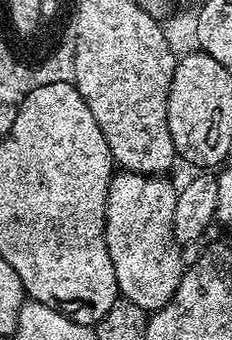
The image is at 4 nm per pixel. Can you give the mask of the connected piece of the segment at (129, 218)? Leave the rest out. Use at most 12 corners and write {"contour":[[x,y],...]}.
{"contour":[[117,171],[104,237],[120,296],[158,311],[185,266],[177,185]]}

